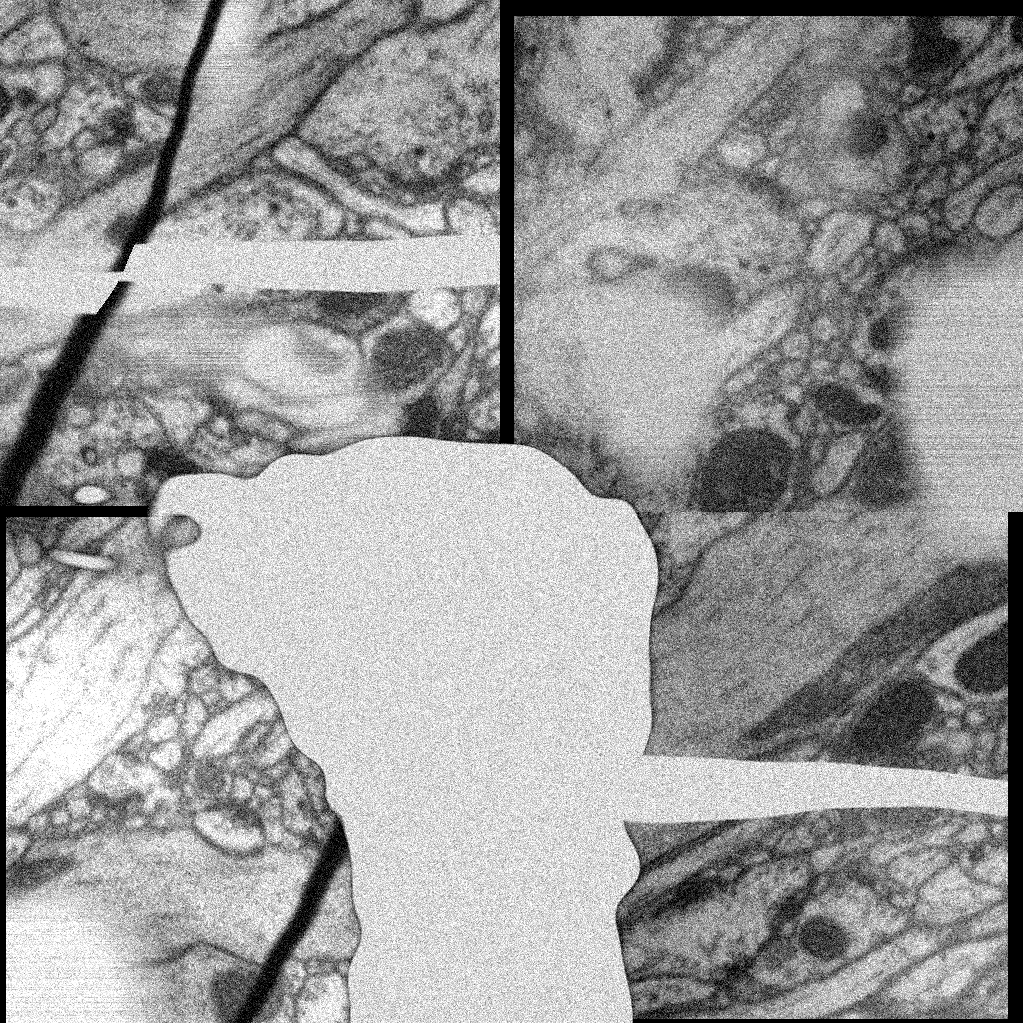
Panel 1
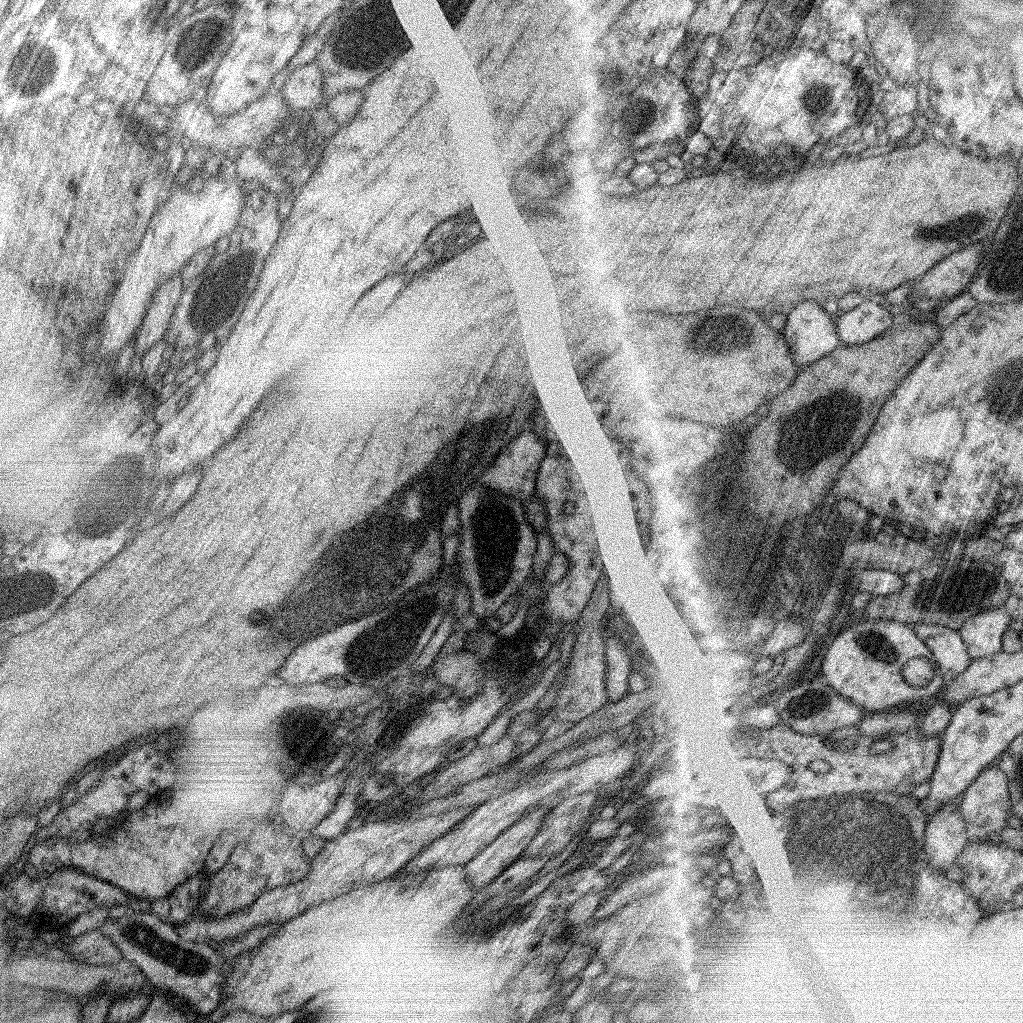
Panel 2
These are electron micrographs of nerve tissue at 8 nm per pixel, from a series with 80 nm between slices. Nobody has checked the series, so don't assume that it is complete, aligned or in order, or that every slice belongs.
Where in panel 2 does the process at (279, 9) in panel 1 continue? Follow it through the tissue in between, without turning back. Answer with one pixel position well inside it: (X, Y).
(810, 331)

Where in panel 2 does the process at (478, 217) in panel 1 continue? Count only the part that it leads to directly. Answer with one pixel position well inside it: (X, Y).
(1017, 569)

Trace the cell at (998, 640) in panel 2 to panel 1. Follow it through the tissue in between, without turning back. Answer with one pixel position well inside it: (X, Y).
(436, 307)

